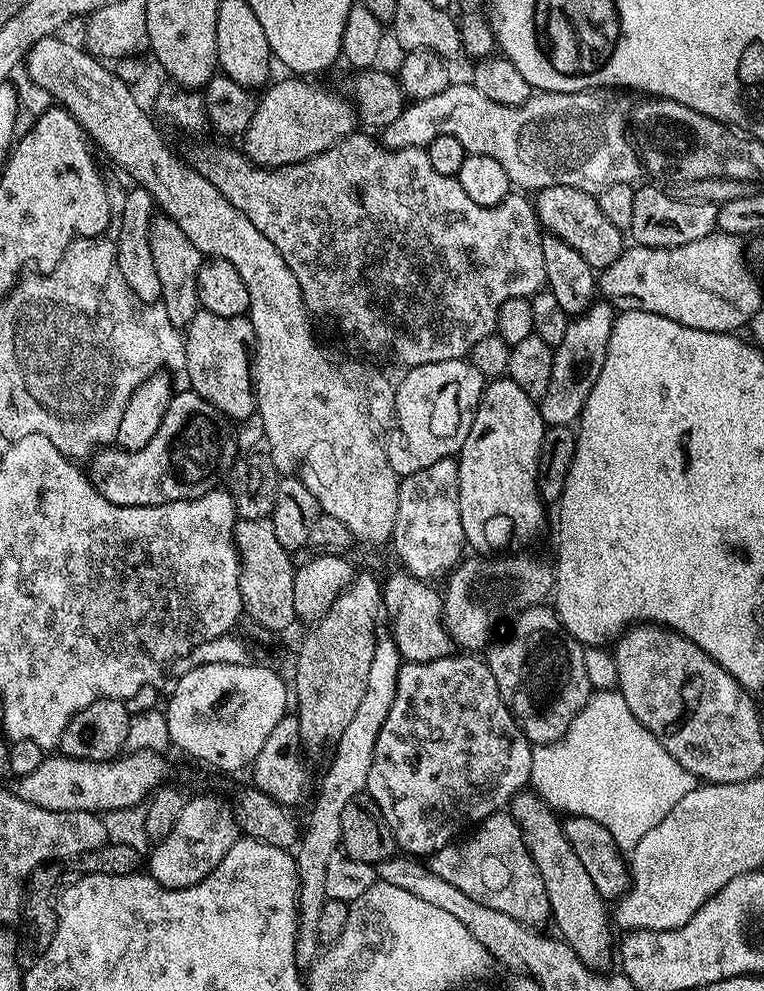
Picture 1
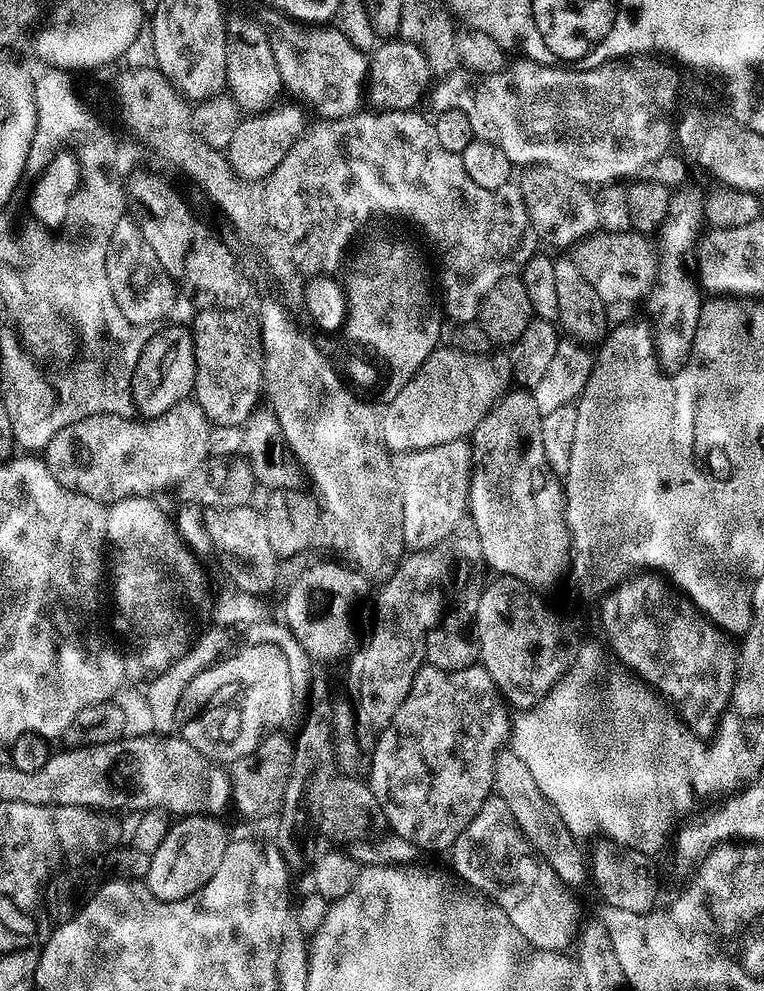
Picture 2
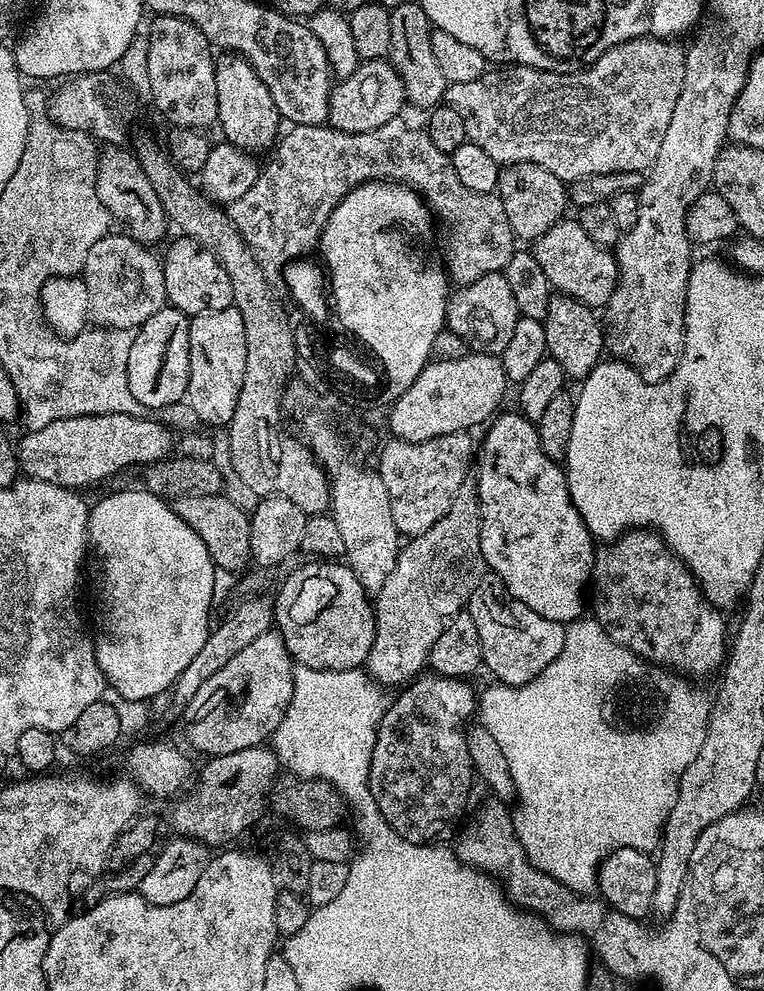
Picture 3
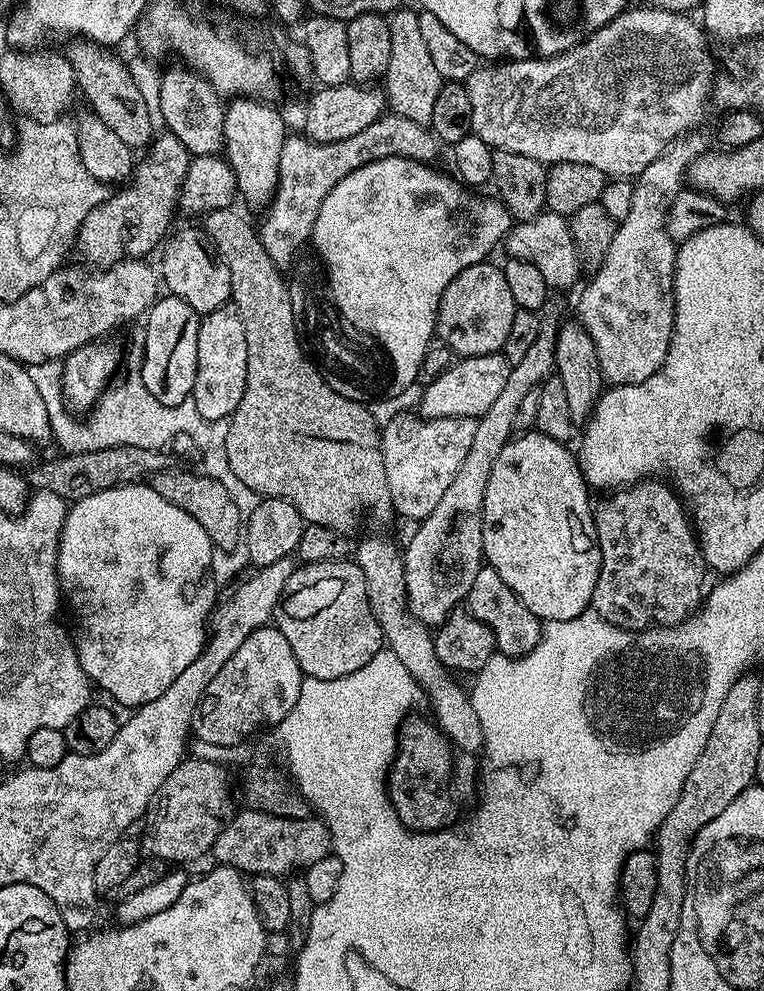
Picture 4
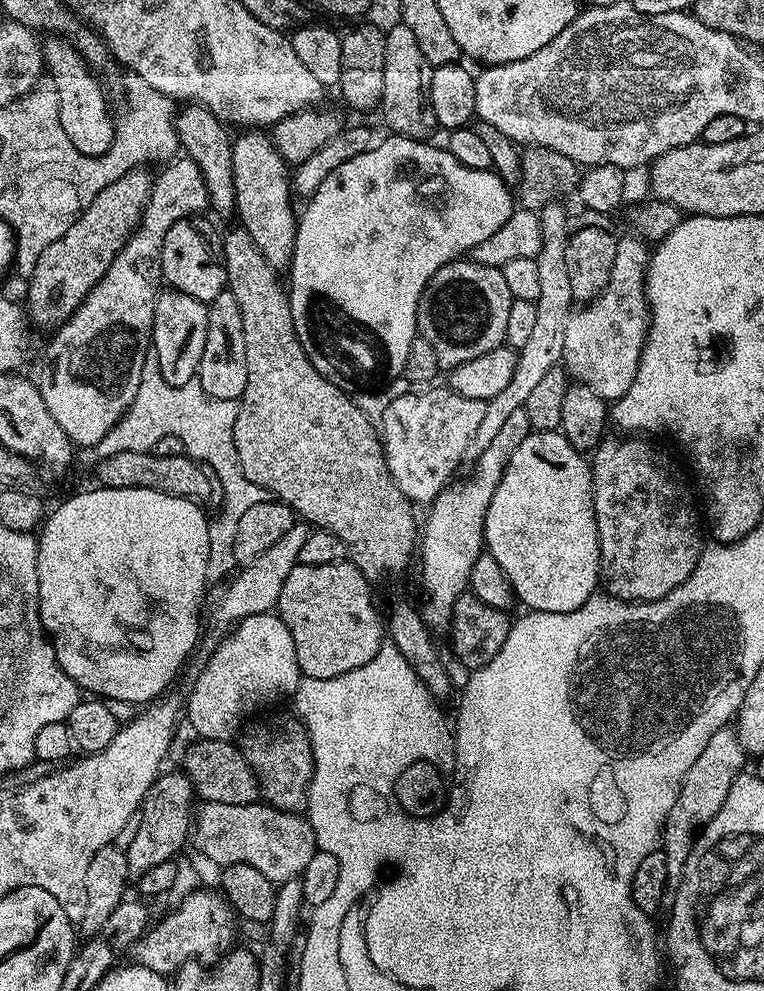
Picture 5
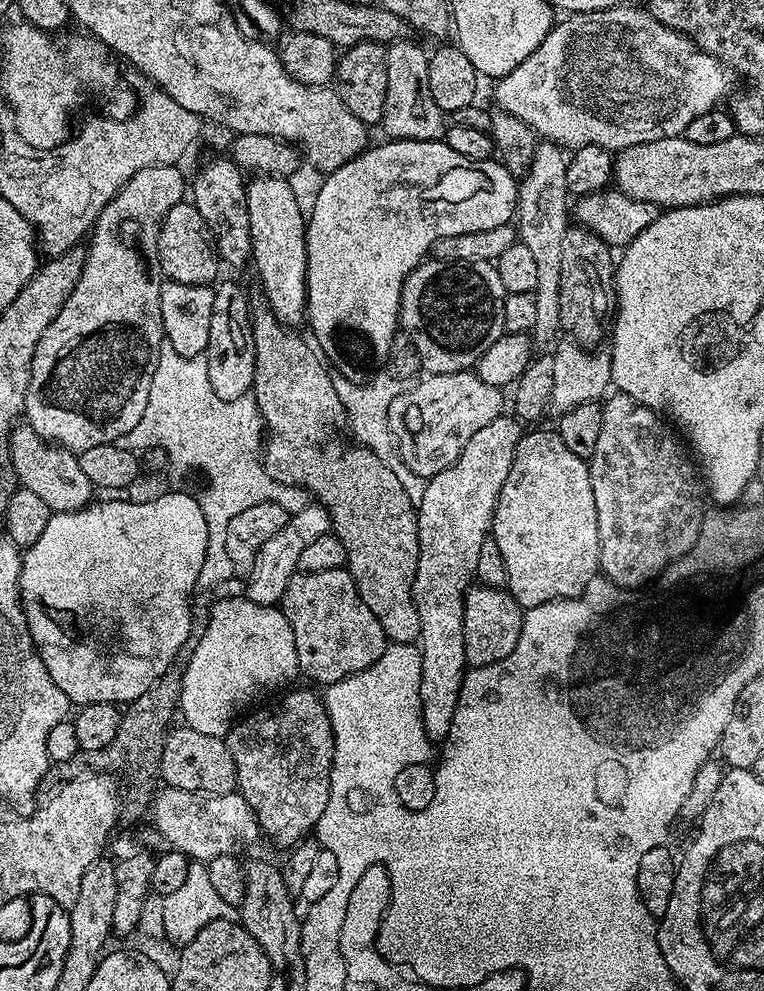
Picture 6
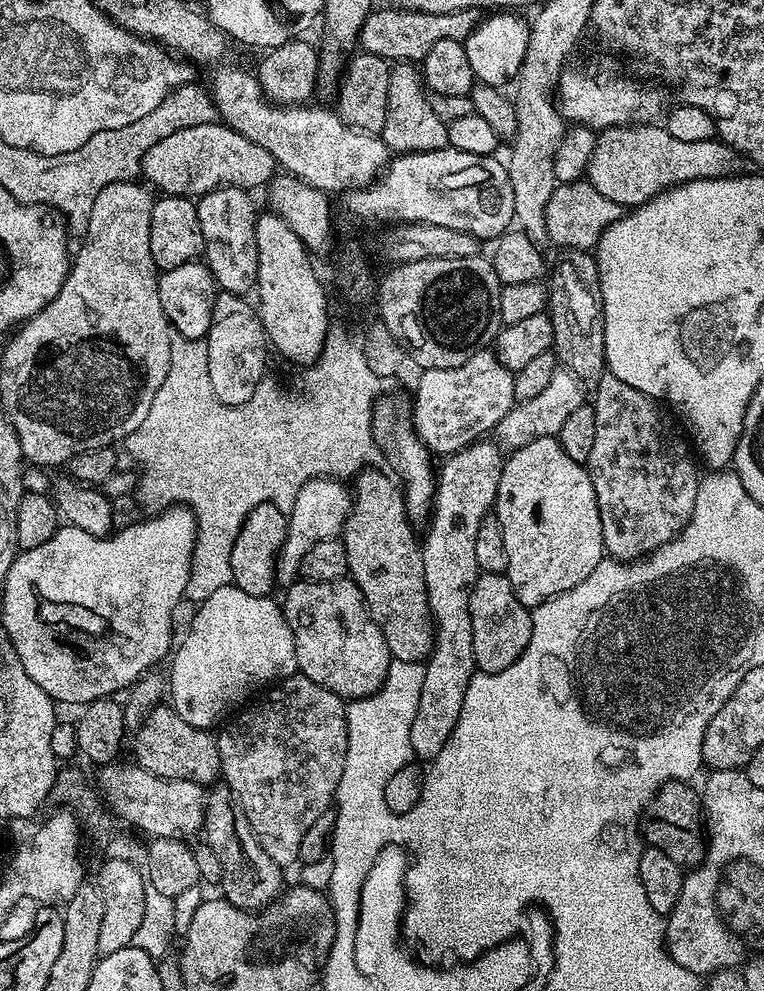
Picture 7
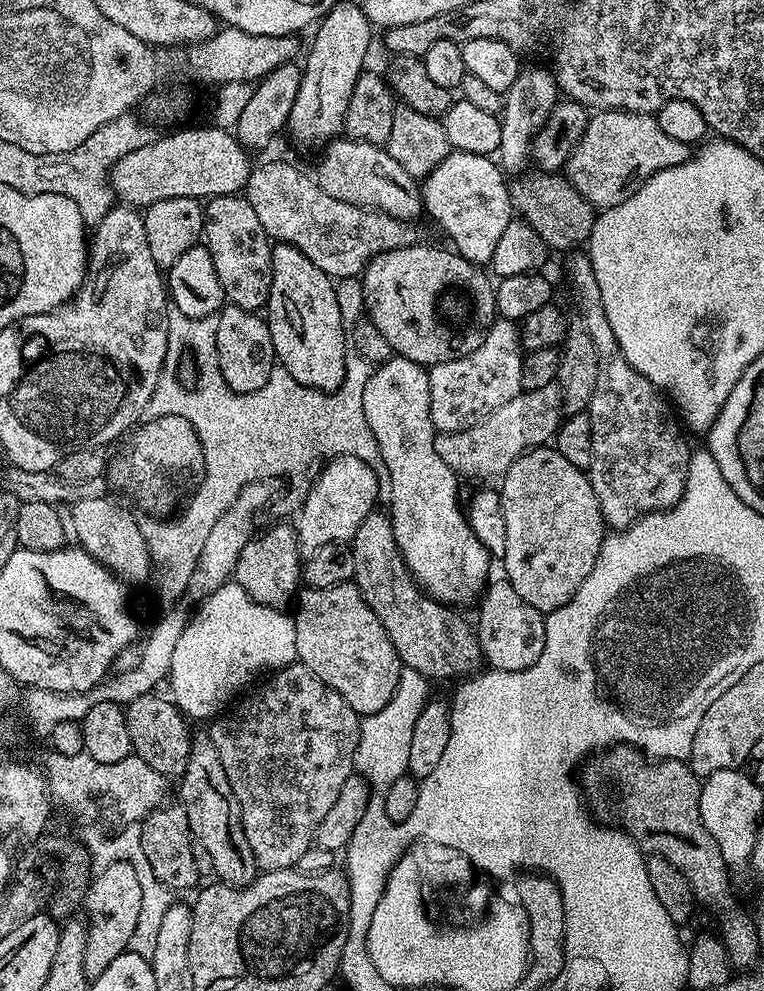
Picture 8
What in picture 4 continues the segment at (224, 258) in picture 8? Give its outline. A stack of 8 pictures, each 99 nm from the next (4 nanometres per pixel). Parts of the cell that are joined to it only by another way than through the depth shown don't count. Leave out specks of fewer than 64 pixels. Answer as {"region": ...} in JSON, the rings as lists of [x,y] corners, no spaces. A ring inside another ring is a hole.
{"region":[[[187,66],[176,67],[180,68],[163,69],[160,77],[159,119],[160,116],[164,119],[163,127],[182,142],[192,158],[202,155],[220,156],[224,151],[225,101],[199,72],[193,72]]]}

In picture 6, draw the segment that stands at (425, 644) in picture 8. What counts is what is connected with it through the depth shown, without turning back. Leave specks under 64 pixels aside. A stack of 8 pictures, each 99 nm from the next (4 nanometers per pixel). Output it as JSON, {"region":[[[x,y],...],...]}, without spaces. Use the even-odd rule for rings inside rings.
{"region":[[[253,307],[251,314],[254,382],[250,395],[258,406],[260,417],[264,419],[266,439],[262,444],[262,459],[266,474],[272,480],[303,490],[307,495],[309,492],[312,495],[309,497],[315,503],[328,509],[332,523],[330,531],[339,538],[342,546],[346,546],[346,567],[358,586],[358,594],[362,594],[362,602],[370,606],[374,618],[378,618],[378,626],[382,626],[391,643],[416,644],[420,639],[418,610],[412,601],[414,574],[418,570],[420,553],[416,505],[410,502],[406,490],[402,490],[402,482],[394,478],[394,470],[390,470],[390,466],[386,466],[386,462],[382,462],[376,452],[361,448],[355,442],[339,444],[336,440],[328,440],[328,436],[335,434],[336,428],[345,427],[346,417],[340,392],[336,388],[337,381],[318,355],[317,349],[296,333],[299,331],[278,322],[268,307]]]}

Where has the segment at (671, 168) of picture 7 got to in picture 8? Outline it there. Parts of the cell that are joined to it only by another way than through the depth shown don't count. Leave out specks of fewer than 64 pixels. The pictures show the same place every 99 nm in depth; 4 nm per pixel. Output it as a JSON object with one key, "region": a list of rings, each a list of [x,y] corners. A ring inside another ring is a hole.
{"region":[[[600,110],[589,119],[584,136],[572,151],[572,157],[568,159],[566,179],[574,185],[578,194],[582,194],[582,198],[586,198],[586,202],[592,204],[593,209],[603,210],[626,202],[626,198],[630,198],[630,194],[640,189],[651,176],[658,174],[658,170],[678,166],[686,162],[689,155],[689,145],[669,138],[662,131],[662,126],[658,126],[655,115],[647,112]]]}

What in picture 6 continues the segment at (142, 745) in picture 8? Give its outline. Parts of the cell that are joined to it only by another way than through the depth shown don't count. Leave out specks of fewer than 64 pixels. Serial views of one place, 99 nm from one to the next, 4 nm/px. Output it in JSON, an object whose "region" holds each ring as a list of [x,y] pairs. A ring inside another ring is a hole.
{"region":[[[187,726],[179,727],[173,727],[164,737],[159,779],[164,780],[167,787],[178,790],[194,790],[223,796],[227,792],[237,791],[236,767],[227,743],[221,737],[198,734],[198,730]]]}

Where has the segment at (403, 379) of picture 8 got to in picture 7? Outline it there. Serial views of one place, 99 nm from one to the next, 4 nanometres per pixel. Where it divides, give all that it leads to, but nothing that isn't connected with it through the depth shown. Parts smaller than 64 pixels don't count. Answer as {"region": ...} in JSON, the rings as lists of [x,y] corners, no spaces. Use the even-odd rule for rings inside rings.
{"region":[[[387,398],[377,400],[372,413],[372,433],[375,434],[378,446],[383,450],[384,457],[392,464],[392,471],[402,485],[404,505],[408,511],[409,520],[424,522],[431,517],[432,500],[436,497],[433,457],[413,430],[412,421],[405,415],[405,412],[405,405],[403,408],[396,400],[387,400]],[[403,412],[404,416],[400,416]]]}

